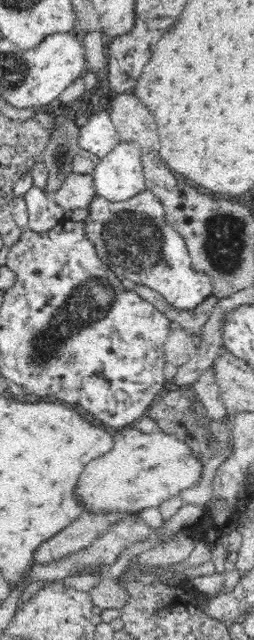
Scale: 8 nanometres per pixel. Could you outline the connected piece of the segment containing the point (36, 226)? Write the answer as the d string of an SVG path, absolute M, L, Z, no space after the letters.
M33 185L23 197L28 212L26 228L30 228L32 232L46 233L64 221L65 211L58 207L58 204L51 199L47 192Z

